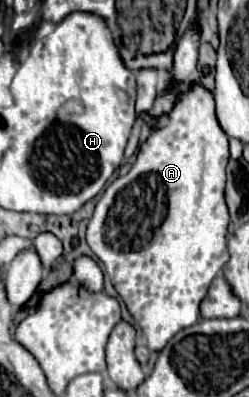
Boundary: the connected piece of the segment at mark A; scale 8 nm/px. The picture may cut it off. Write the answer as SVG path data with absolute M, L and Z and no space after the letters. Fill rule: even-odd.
M193 84L179 96L169 112L169 122L139 146L131 170L107 186L89 220L87 244L105 264L115 290L127 304L133 320L141 326L147 346L155 352L159 352L175 332L197 322L199 304L211 280L229 260L229 212L223 200L227 160L229 140L217 122L213 94L201 84Z

